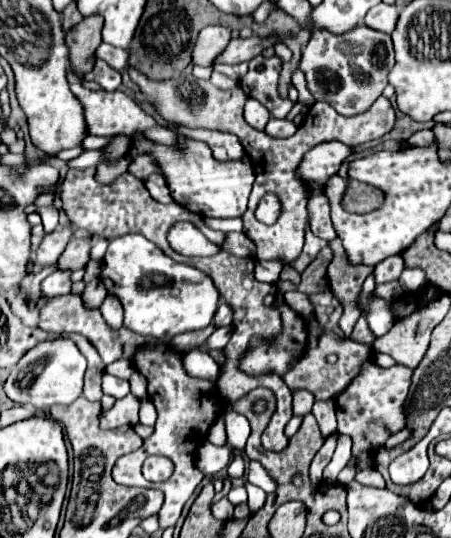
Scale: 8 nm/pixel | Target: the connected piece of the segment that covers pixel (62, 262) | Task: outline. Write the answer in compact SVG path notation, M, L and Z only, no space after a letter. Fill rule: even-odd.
M74 234L58 260L58 268L72 268L72 270L84 268L90 260L90 248L92 248L90 234Z

